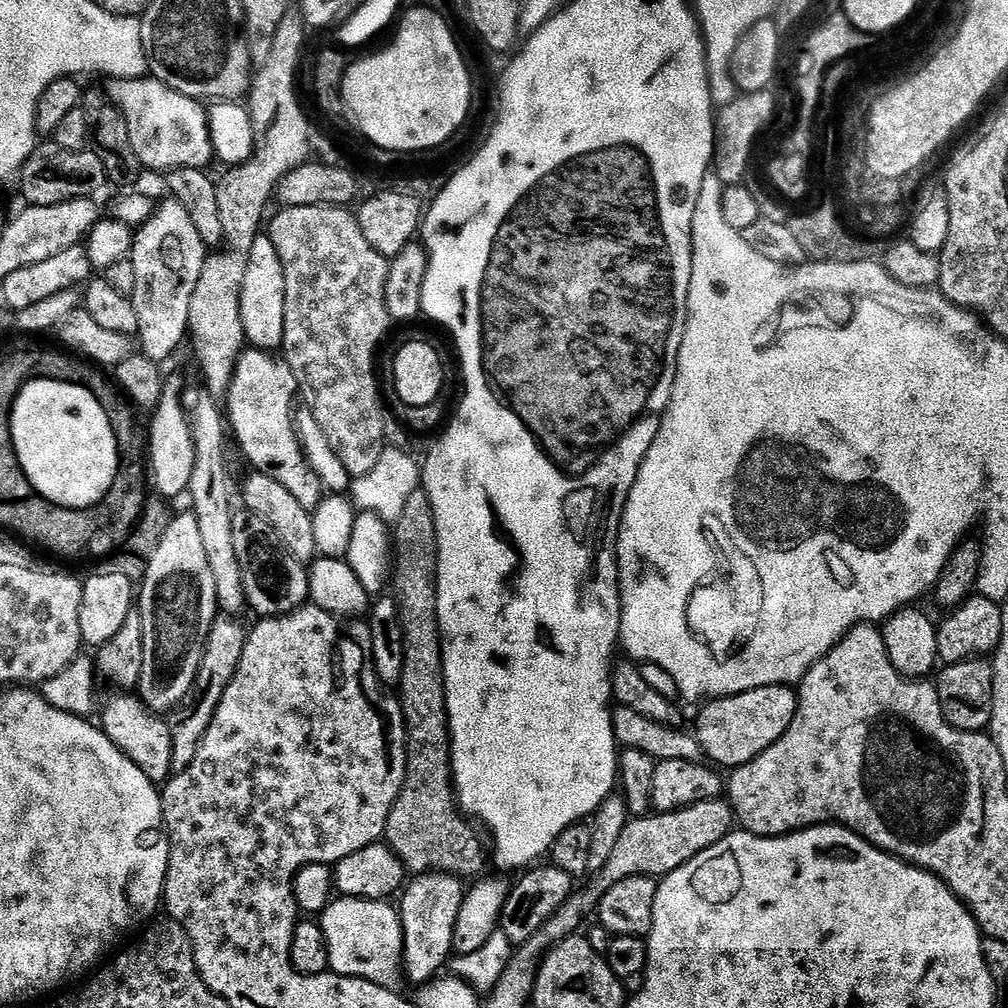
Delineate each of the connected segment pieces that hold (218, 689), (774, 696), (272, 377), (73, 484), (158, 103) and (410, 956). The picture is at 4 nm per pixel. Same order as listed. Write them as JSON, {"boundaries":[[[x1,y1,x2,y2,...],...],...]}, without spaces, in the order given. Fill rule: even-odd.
{"boundaries":[[[228,614,217,615,208,635,208,644,204,647,204,657,200,663,196,680,188,692,188,699,171,713,173,773,185,772,190,762,194,762,201,744,204,743,206,730,210,730,210,722,218,710,218,702,222,702,222,694,226,694,226,686,230,686,242,662,248,632,238,621,232,619,236,618]],[[786,684,751,688,737,696,725,696,723,700,705,703,696,720,696,736,703,755,724,770,741,768,743,764,758,759,774,746,774,742,778,742,778,738,782,738,782,734,786,734,796,717,797,703,797,689]],[[249,347,241,352,236,372,226,397,226,420,231,435,240,443,246,459,257,472,274,478,286,486,302,507,315,510,326,495,320,485,320,476,308,465,300,440,296,437,296,424,292,421,292,399,297,399,298,385,294,370,287,360,271,351]],[[45,378,43,380,29,380,24,385,22,391,18,394,16,404,12,407,12,427,16,436,16,444,19,445,20,457,25,467,29,468,29,476,37,481,38,486,42,486,44,494,51,496,52,500,57,500,61,504,85,505,92,504,102,494,106,495,112,488,114,478,120,469,120,451,116,445,116,435,110,426,110,418,106,418,106,410,100,405,100,400,88,388,81,383,68,380,52,380,53,378]],[[141,78,138,80,118,80,113,79,111,81,112,88,110,87,110,99,113,104,119,108,120,113,126,118,128,123,128,129,130,130,130,142,134,146,134,154,138,154,140,159,141,169,147,170,148,168,152,172,163,172,163,174,169,174,178,171,180,168,198,168,207,169,208,163,213,163,214,153,212,151,212,135,208,129,208,114,205,105,201,101,190,98,186,94,182,94,178,90,174,90,170,86,166,86,161,80,155,78]],[[422,874,403,889,399,897,398,911,400,925,404,931,404,958,402,972,414,983,424,986,433,979,432,976,440,967,449,963,453,955,452,939,458,922,458,910,462,910,462,902,466,888,457,877,443,874]]]}

